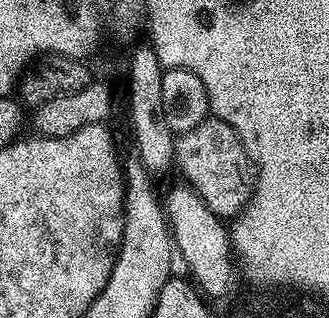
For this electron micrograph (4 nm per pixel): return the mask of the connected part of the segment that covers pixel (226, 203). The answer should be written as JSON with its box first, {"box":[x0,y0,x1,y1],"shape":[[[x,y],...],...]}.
{"box":[175,117,254,221],"shape":[[[209,117],[200,122],[192,131],[185,131],[176,141],[175,166],[184,170],[184,175],[189,184],[203,199],[204,204],[221,220],[232,221],[237,215],[244,212],[245,207],[252,202],[254,192],[254,163],[250,158],[250,151],[246,148],[245,140],[238,137],[238,133],[226,121]]]}

